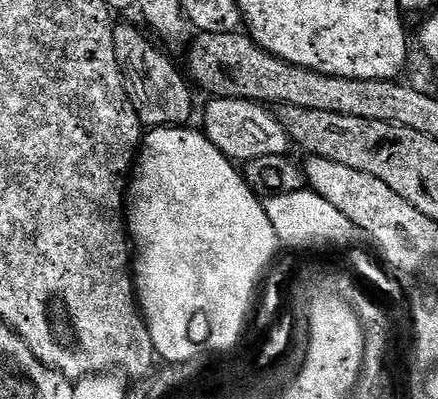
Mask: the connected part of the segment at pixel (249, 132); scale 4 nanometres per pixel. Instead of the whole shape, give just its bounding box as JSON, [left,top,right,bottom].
[202,98,289,162]

